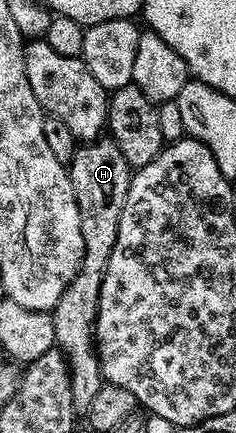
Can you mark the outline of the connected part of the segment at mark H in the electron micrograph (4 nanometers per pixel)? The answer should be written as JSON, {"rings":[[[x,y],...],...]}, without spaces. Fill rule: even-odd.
{"rings":[[[99,137],[75,146],[74,156],[68,165],[68,170],[72,181],[72,193],[76,193],[76,209],[80,209],[80,237],[84,237],[84,257],[80,261],[80,269],[76,277],[72,277],[68,289],[60,293],[60,301],[56,301],[50,316],[52,317],[52,329],[56,329],[54,341],[57,350],[61,351],[62,356],[66,358],[66,364],[70,370],[72,405],[75,412],[86,413],[89,412],[96,393],[100,393],[104,385],[102,366],[98,360],[98,348],[94,341],[94,326],[98,316],[100,285],[104,281],[104,269],[108,269],[108,257],[112,257],[112,245],[116,245],[116,233],[120,233],[120,213],[124,213],[124,201],[128,197],[132,169],[113,139]]]}

